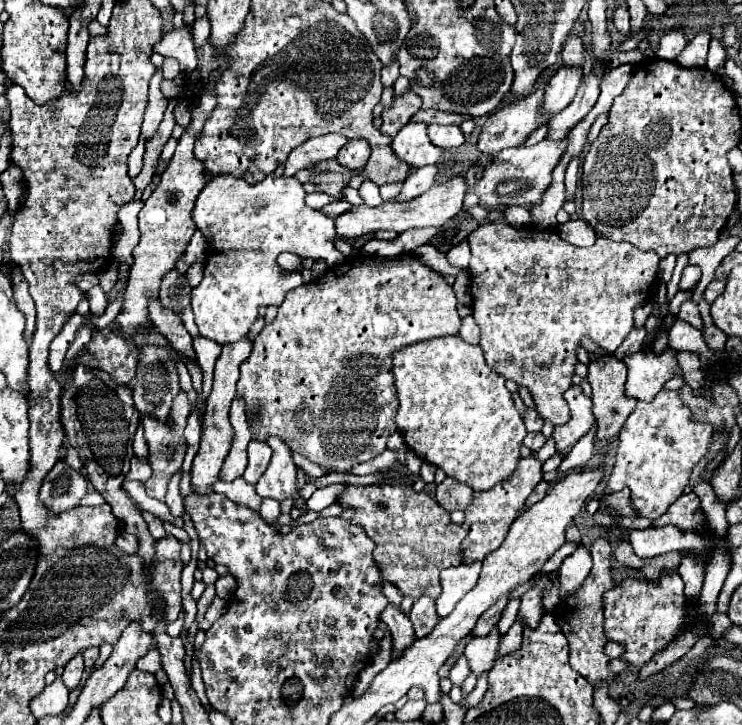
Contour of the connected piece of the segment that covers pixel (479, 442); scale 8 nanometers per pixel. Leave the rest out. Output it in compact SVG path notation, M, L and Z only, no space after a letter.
M459 335L421 341L395 351L393 373L399 397L395 421L399 433L413 453L417 453L427 463L441 467L447 477L471 485L475 491L489 491L499 481L513 475L519 463L519 447L527 431L513 405L511 393L505 387L505 379L487 365L479 345L469 345Z

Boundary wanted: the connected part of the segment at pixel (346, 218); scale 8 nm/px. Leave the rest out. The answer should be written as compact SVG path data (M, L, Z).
M455 177L455 179L449 179L447 183L433 185L429 191L425 191L423 195L419 195L411 201L403 201L403 203L391 201L391 203L383 203L379 207L359 205L359 207L353 207L351 211L347 211L335 219L337 237L339 239L357 239L361 235L369 235L369 233L375 233L379 229L393 229L397 233L403 233L403 231L413 229L413 227L431 227L431 225L441 227L453 215L459 213L463 197L465 197L465 179Z

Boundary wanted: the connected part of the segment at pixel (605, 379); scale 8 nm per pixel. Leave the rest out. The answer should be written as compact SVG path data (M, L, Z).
M595 355L591 365L589 365L589 375L587 381L593 389L591 401L593 401L593 415L597 421L597 433L595 433L595 451L601 455L607 455L611 449L611 443L615 441L617 433L621 431L625 419L629 413L635 409L637 399L631 399L625 395L625 377L627 377L627 367L623 361L617 357L607 357L607 355Z

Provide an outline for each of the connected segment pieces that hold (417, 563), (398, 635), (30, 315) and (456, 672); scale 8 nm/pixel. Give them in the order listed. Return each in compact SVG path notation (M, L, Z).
M385 481L383 485L349 485L339 497L345 507L357 509L351 523L361 525L367 535L375 541L373 559L381 569L383 579L399 587L403 595L413 599L429 595L439 597L439 573L441 569L455 567L461 563L461 541L465 531L461 525L451 523L449 513L439 507L439 503L427 493L415 493L409 485L397 481Z
M387 605L387 609L379 615L381 621L387 623L391 635L393 635L393 653L391 659L399 659L399 653L403 655L403 651L407 647L411 647L411 643L415 641L415 631L411 627L411 621L407 619L407 615L397 609L395 605Z
M15 266L12 270L11 284L16 305L26 318L25 339L30 344L36 329L36 308L28 291L28 283L19 266Z
M461 655L461 657L457 657L455 663L453 663L451 673L449 673L449 679L453 681L453 685L461 687L461 683L467 679L469 673L471 673L471 671L469 671L469 667L467 667L467 659L465 659L465 655Z

